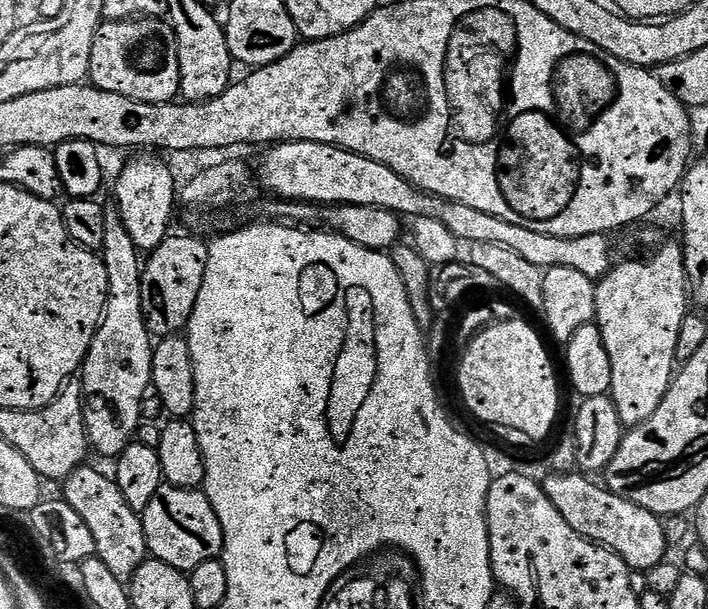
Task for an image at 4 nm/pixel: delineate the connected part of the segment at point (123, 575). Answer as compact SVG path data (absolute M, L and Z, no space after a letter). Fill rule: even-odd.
M88 467L74 470L62 481L62 499L78 513L82 522L86 522L90 534L94 534L95 557L106 564L115 578L131 581L138 566L142 566L142 562L150 556L141 513L130 510L130 502L122 498L122 490L118 490L115 479L109 473L107 476L96 468Z

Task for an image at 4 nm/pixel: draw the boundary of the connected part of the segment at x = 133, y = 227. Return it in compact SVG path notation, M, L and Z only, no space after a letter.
M136 154L132 161L120 172L116 180L114 203L122 214L122 222L130 233L130 239L141 253L153 252L170 234L172 211L178 205L178 180L159 160L156 154Z

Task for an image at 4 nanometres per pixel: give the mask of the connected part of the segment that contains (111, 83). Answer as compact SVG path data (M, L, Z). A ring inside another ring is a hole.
M133 18L130 20L109 20L101 23L94 34L94 46L90 50L91 83L110 94L122 94L138 102L173 103L181 95L178 50L173 27L164 18Z

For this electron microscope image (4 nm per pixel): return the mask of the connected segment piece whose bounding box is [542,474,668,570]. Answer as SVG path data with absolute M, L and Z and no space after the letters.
M548 474L542 480L544 492L554 502L554 510L570 522L570 527L578 530L582 538L593 540L610 549L618 558L627 562L633 570L647 570L666 560L664 551L668 548L668 536L664 533L665 521L650 510L609 492L603 483L594 481L584 474Z

